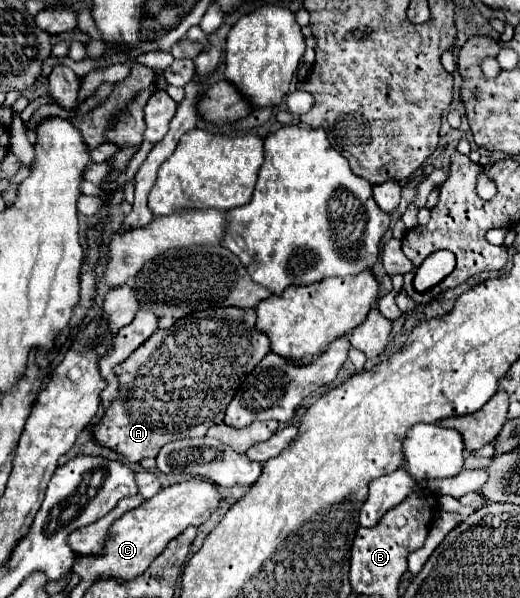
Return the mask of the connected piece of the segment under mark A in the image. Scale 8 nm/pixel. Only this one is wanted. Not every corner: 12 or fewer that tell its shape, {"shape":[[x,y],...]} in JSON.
{"shape":[[255,309],[155,331],[95,443],[131,463],[223,423],[269,353]]}

